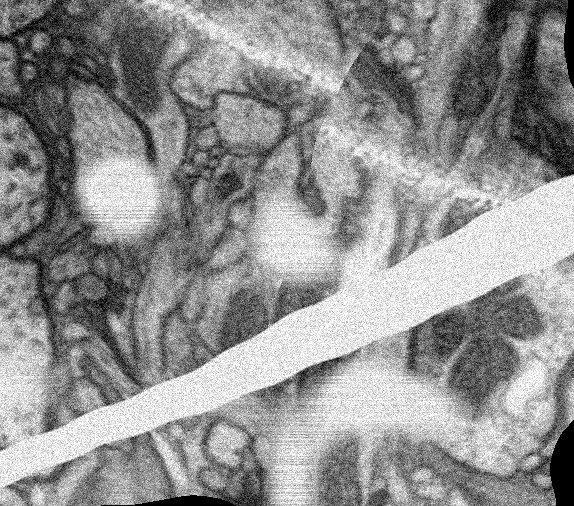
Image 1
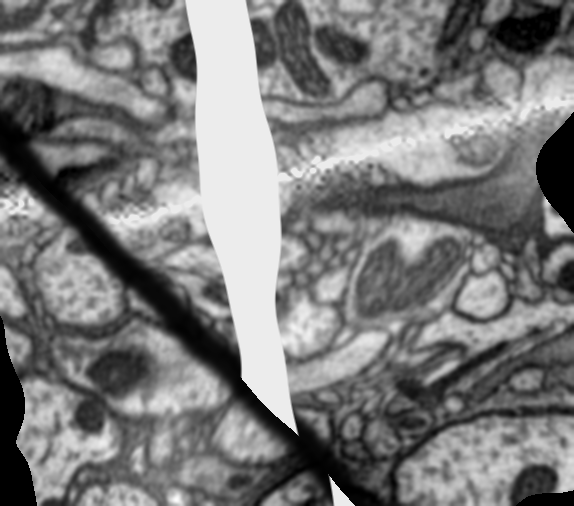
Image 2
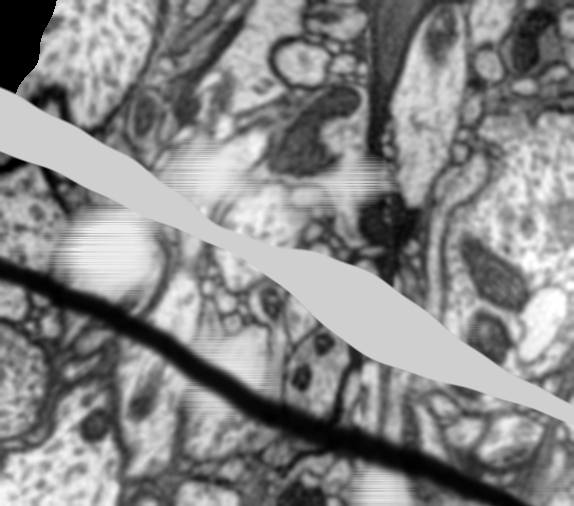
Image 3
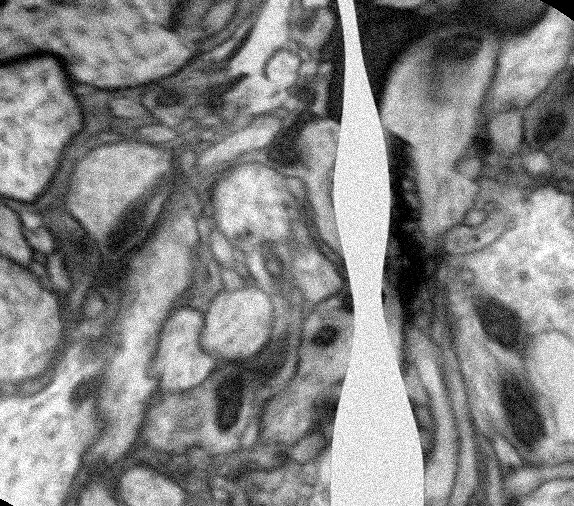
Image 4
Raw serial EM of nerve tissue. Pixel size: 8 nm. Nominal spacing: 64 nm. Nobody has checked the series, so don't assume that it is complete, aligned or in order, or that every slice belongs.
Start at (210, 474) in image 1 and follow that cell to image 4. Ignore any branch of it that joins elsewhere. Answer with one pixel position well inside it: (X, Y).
(313, 29)

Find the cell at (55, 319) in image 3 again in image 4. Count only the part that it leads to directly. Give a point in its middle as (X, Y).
(59, 275)

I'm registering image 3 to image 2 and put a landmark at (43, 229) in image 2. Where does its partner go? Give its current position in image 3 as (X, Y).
(278, 451)

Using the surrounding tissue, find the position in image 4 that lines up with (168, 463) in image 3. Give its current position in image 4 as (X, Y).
(123, 448)

